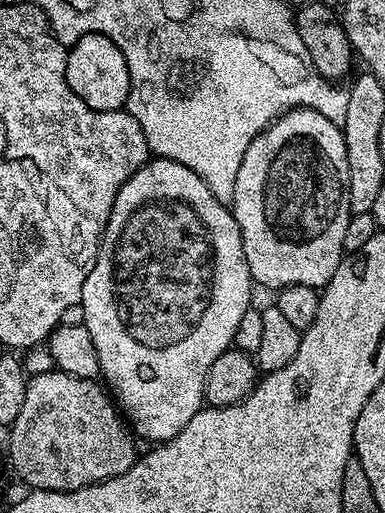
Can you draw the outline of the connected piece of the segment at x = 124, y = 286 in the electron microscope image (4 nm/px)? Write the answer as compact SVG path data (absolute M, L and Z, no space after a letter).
M153 157L139 166L134 176L130 176L130 180L122 184L114 200L114 208L108 217L104 235L100 238L100 251L94 260L94 268L90 268L90 276L86 276L86 284L82 288L79 306L84 309L82 325L90 332L90 340L94 340L94 348L98 352L98 364L103 381L117 407L122 411L123 417L131 423L141 439L149 438L149 443L152 444L170 441L174 436L178 436L178 432L182 432L182 428L186 428L186 424L190 424L190 419L205 405L204 389L210 364L214 364L214 360L218 360L218 356L222 356L222 352L233 345L235 328L241 323L242 316L248 308L253 305L252 290L254 291L252 273L246 264L246 252L238 224L231 209L220 202L218 196L214 196L214 192L210 192L202 176L186 168L186 164L178 164L169 158Z

